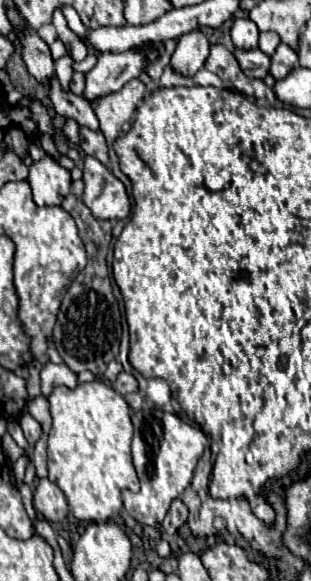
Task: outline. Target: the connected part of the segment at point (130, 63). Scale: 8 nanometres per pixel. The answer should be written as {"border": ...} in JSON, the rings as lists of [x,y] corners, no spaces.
{"border":[[[129,48],[125,52],[103,52],[95,68],[87,74],[85,98],[97,100],[109,92],[117,92],[131,78],[137,78],[147,68],[147,54],[141,48]]]}

